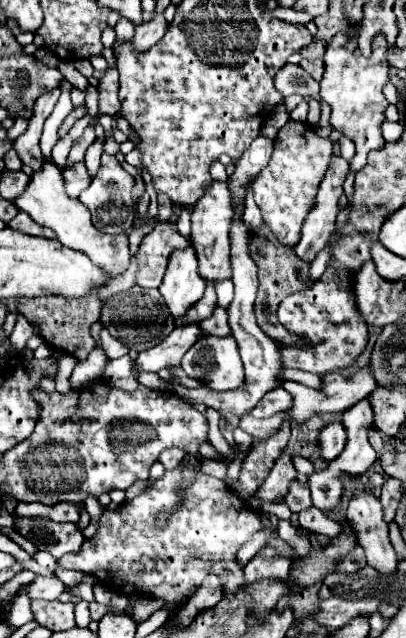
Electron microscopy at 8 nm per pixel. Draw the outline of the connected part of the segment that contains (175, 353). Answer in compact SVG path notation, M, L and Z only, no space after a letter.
M192 321L188 325L176 325L174 331L156 347L146 349L138 355L136 365L140 371L158 371L162 367L180 367L182 355L196 343L196 339L204 337L206 333L200 329L198 321Z

